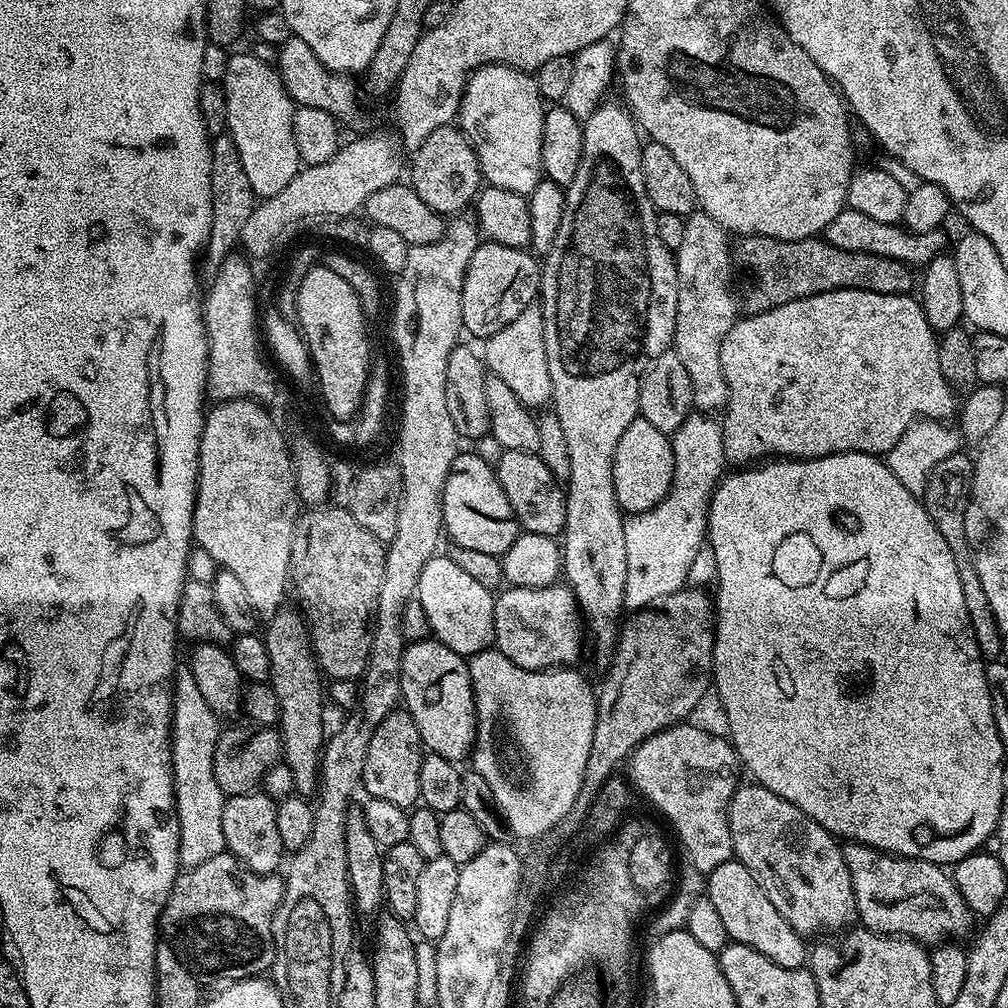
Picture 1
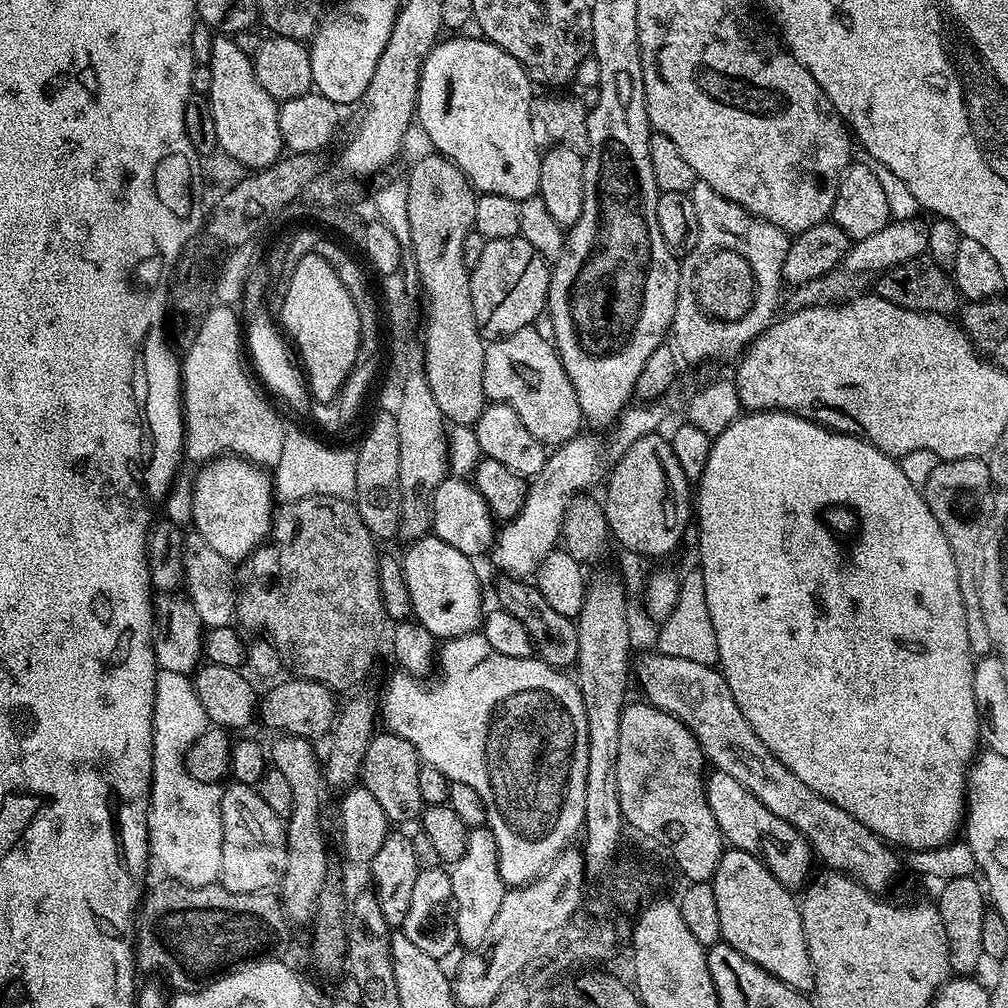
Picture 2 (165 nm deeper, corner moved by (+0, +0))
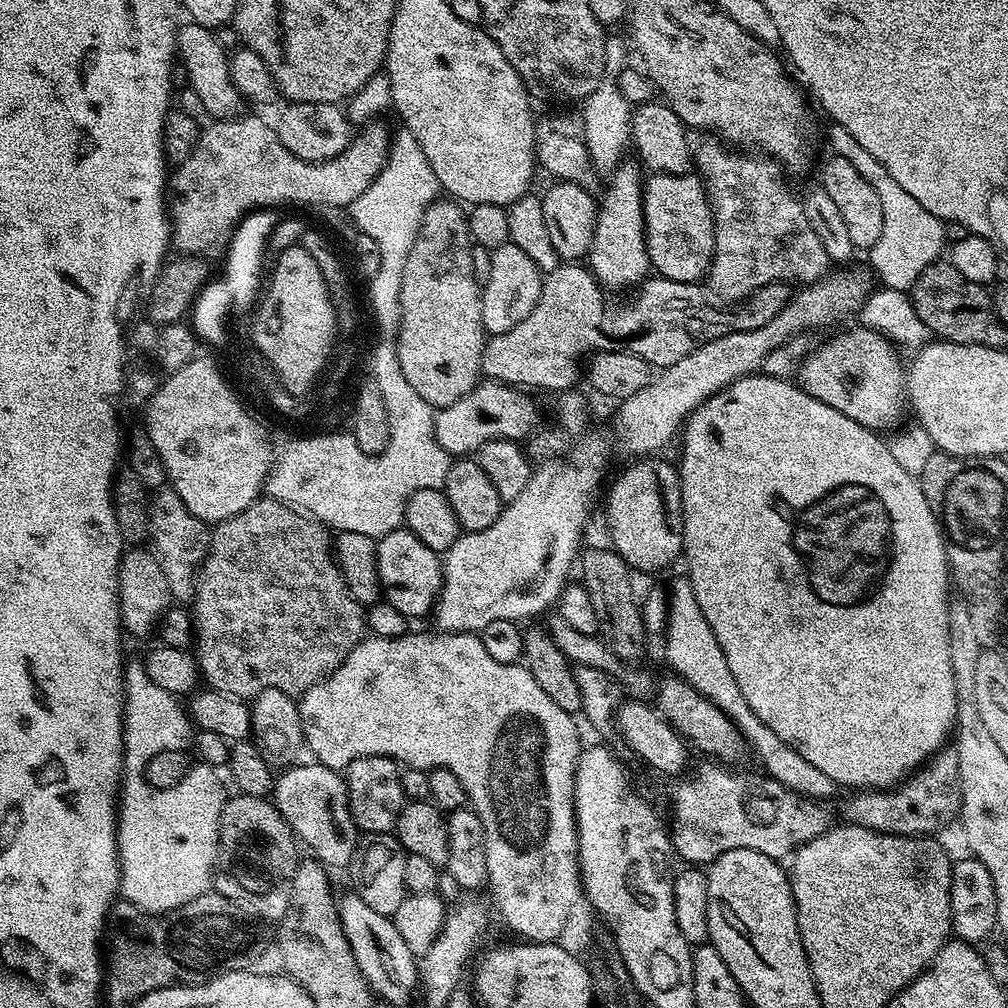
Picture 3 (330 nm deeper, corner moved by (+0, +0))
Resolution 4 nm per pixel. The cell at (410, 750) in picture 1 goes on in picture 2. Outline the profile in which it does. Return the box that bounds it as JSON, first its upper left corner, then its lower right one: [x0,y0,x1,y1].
[359,730,425,826]

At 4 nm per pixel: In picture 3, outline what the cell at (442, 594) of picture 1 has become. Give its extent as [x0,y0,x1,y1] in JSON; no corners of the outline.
[376,526,444,618]

